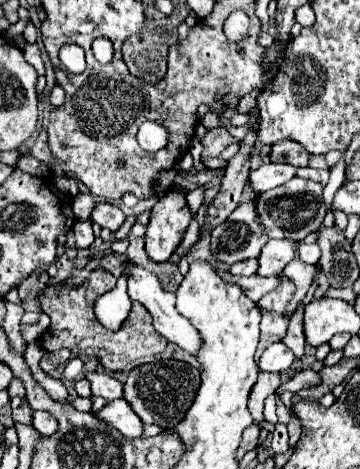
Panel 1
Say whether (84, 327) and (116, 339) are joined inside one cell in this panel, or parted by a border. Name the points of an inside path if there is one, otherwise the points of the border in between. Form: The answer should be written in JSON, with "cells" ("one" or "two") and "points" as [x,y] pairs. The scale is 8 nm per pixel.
{"cells":"one","points":[[99,337]]}

